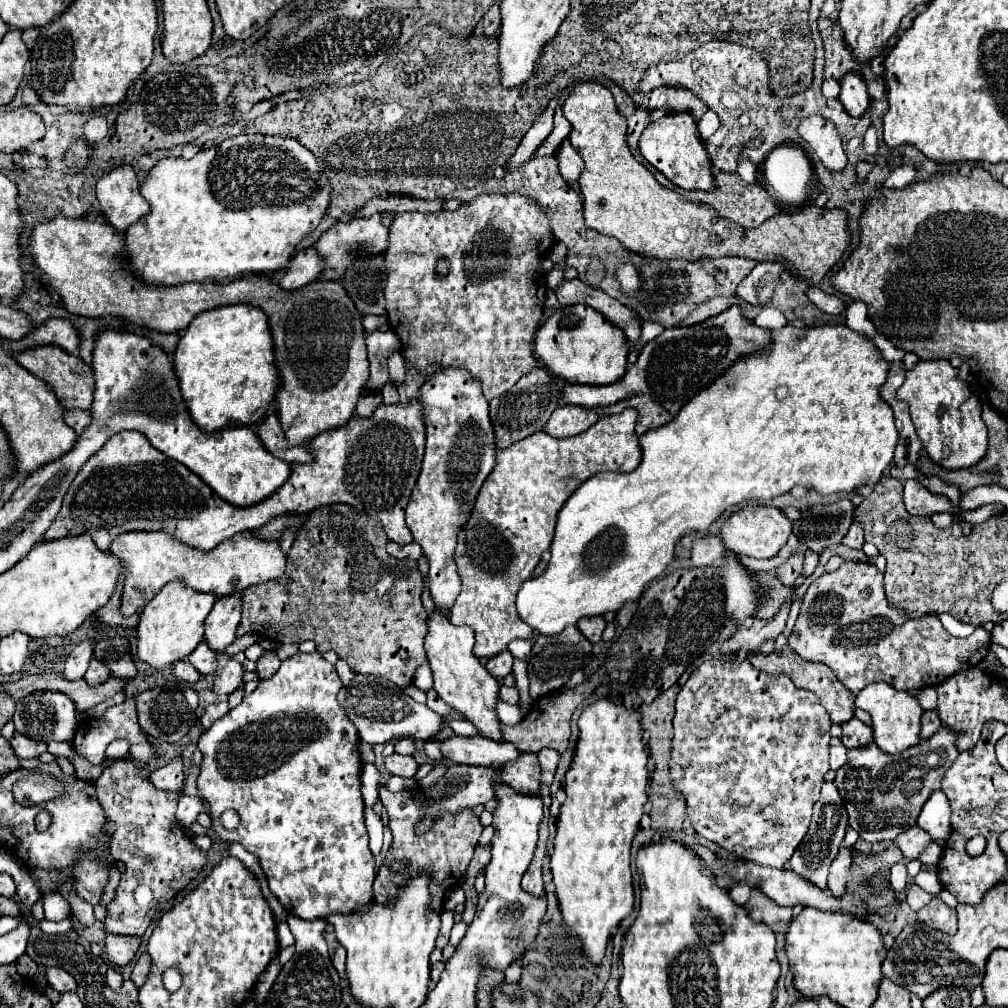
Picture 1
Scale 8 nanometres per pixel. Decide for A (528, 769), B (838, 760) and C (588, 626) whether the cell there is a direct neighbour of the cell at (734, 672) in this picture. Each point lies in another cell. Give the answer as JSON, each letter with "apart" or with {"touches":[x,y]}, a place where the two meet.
{"A":"apart","B":{"touches":[828,754]},"C":"apart"}

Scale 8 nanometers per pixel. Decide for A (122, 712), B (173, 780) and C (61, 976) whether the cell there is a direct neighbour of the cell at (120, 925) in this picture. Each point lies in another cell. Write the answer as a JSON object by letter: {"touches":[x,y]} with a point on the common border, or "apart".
{"A":{"touches":[137,759]},"B":{"touches":[160,788]},"C":"apart"}

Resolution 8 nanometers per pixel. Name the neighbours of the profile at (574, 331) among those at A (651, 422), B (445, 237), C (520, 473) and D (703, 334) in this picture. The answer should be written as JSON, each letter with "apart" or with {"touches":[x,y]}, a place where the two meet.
{"A":"apart","B":{"touches":[534,344]},"C":"apart","D":{"touches":[602,384]}}

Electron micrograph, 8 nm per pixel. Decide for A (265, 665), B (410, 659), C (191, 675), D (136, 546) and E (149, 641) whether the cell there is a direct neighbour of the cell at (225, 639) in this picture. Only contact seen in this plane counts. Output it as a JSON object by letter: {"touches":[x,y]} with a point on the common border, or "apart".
{"A":"apart","B":{"touches":[240,615]},"C":"apart","D":{"touches":[229,594]},"E":{"touches":[207,616]}}

